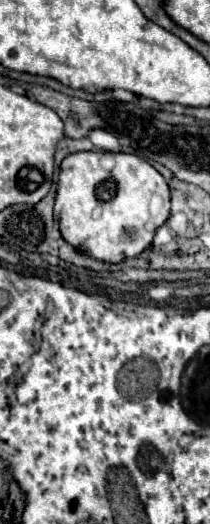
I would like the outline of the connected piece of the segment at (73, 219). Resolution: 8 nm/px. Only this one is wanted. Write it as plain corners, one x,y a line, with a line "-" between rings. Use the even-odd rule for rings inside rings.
74,152
74,154
68,154
62,160
62,164
60,164
60,176
58,176
56,204
54,204
54,218
58,222
62,238
68,244
72,244
76,250
88,252
92,258
102,260
102,262
122,262
124,258
134,258
144,248
148,248
152,244
156,228
160,228
168,220
168,216
170,216
170,190
168,190
168,184
162,178
162,174
154,166
150,166
146,160
142,160
140,156
136,156
136,154
124,154
124,152

